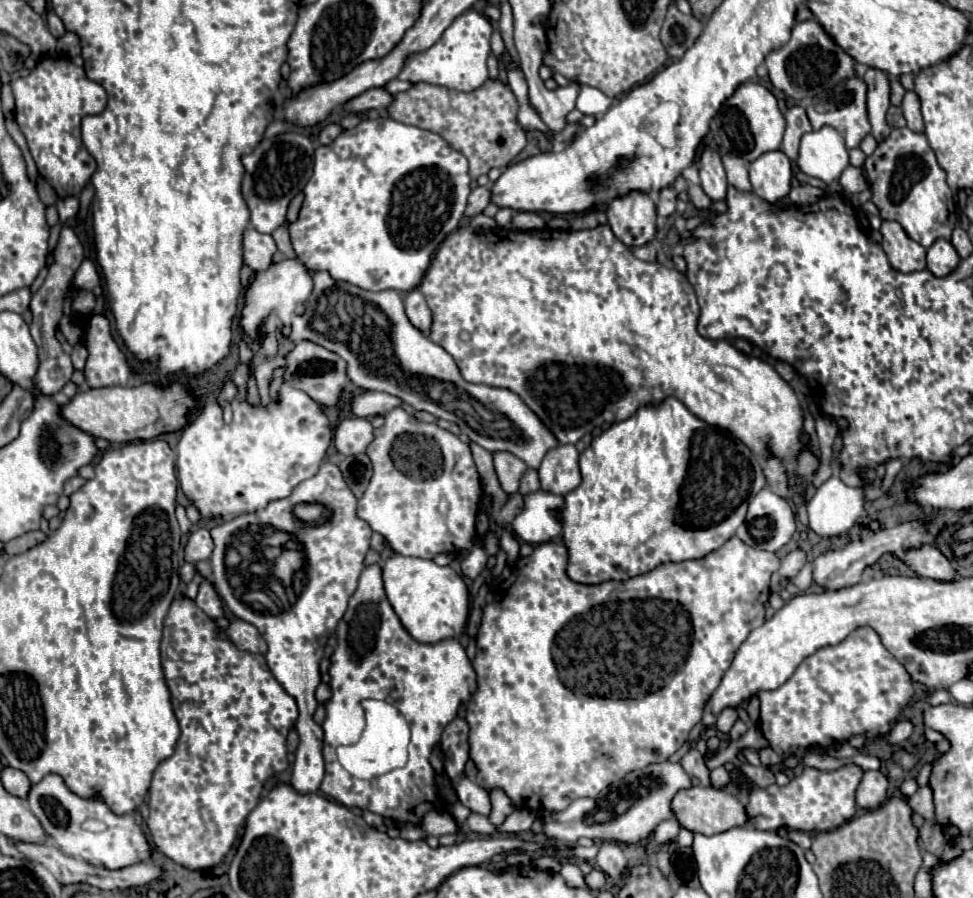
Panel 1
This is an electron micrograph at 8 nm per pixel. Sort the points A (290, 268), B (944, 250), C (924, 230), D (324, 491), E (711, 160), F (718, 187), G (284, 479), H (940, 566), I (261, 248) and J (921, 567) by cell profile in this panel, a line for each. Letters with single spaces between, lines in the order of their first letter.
A
B
C
D
E F
G
H J
I

